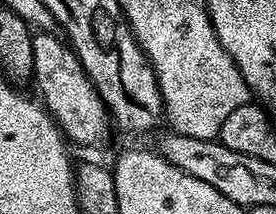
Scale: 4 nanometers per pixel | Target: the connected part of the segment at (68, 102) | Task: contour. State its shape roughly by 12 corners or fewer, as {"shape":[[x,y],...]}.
{"shape":[[33,38],[32,83],[71,144],[112,132],[69,43]]}

